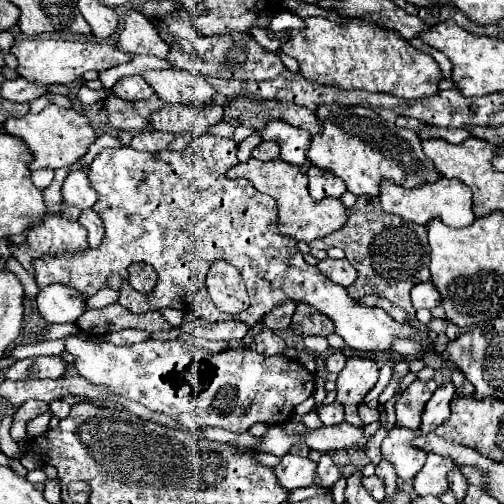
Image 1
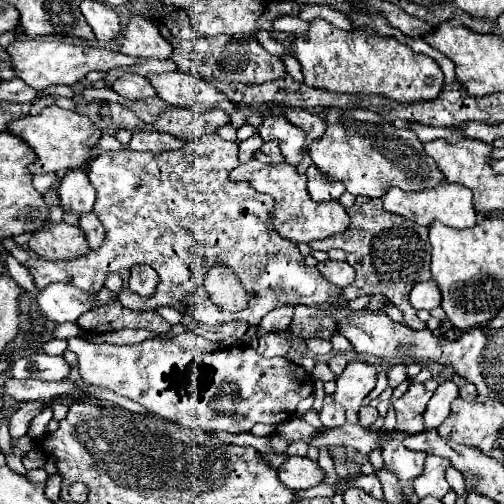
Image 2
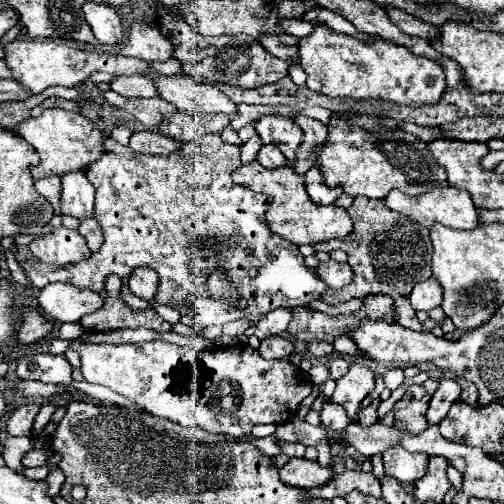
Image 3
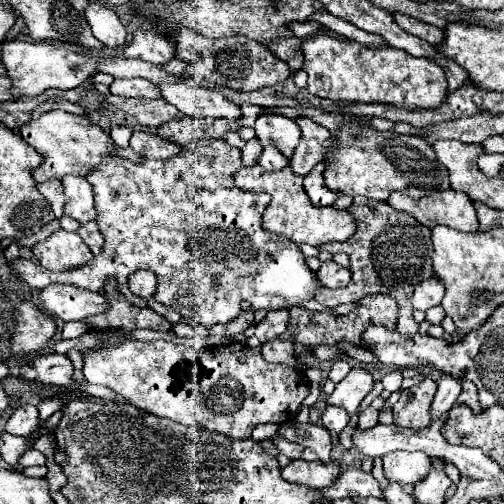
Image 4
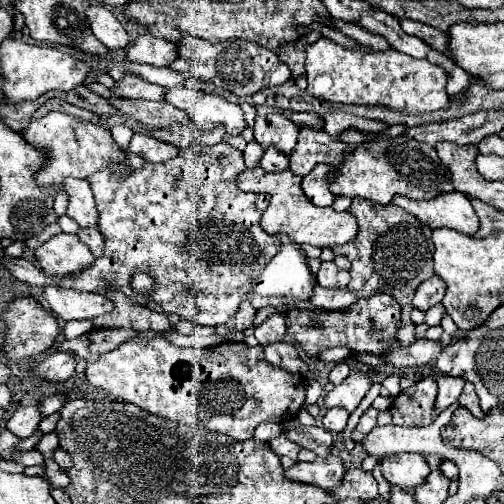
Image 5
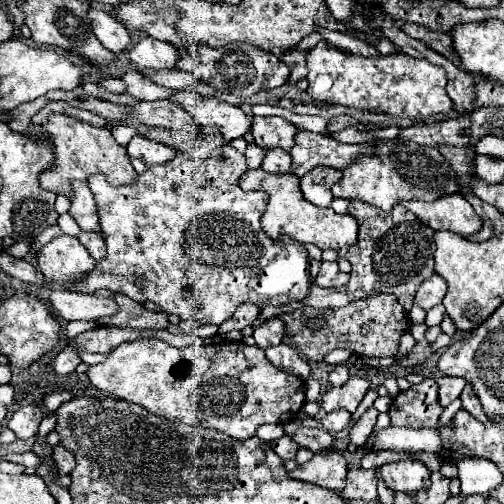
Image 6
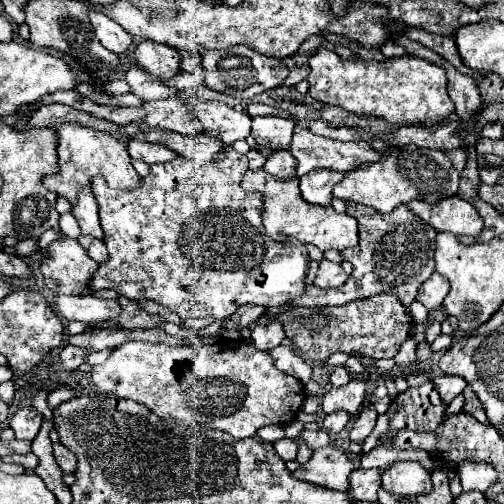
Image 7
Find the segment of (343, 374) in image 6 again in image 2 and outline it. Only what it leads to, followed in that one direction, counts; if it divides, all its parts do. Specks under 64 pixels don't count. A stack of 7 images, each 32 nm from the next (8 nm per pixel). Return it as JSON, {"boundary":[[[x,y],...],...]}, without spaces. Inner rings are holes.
{"boundary":[[[334,354],[334,356],[330,356],[330,360],[328,360],[328,368],[330,368],[330,372],[334,374],[334,376],[338,376],[344,368],[346,368],[346,356],[344,354]]]}

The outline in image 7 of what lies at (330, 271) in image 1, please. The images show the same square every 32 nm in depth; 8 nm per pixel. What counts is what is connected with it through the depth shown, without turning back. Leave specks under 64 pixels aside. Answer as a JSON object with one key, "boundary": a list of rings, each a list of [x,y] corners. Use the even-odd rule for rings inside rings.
{"boundary":[[[322,260],[314,284],[320,286],[320,288],[338,288],[346,280],[348,280],[348,274],[340,268],[340,264],[330,262],[330,260]]]}

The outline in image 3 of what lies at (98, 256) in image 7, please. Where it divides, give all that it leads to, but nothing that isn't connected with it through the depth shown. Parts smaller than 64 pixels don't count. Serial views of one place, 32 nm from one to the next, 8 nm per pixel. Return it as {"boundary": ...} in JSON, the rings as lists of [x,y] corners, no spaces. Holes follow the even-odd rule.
{"boundary":[[[90,216],[90,218],[82,220],[78,230],[80,230],[80,234],[86,238],[86,242],[88,242],[88,248],[90,248],[92,252],[96,252],[96,250],[102,246],[102,242],[104,242],[102,226],[98,224],[98,220],[96,220],[94,216]]]}

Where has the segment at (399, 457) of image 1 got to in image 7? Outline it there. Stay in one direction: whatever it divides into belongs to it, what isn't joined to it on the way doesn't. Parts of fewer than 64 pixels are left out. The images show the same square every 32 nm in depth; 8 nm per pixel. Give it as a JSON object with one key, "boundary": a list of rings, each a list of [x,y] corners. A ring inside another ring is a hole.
{"boundary":[[[396,462],[382,472],[382,486],[398,496],[416,496],[432,490],[430,472],[418,462]]]}

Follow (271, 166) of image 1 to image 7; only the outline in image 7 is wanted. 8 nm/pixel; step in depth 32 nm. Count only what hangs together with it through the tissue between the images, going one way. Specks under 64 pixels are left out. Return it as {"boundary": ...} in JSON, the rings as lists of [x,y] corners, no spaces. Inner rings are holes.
{"boundary":[[[260,168],[260,170],[248,170],[244,174],[240,186],[244,190],[256,190],[256,192],[268,194],[268,200],[266,200],[264,212],[262,212],[262,222],[272,240],[284,242],[286,238],[296,238],[302,244],[318,246],[322,252],[330,250],[330,248],[344,250],[344,248],[358,244],[356,218],[352,218],[348,214],[338,214],[338,212],[334,212],[334,208],[322,208],[322,206],[314,206],[314,204],[306,202],[300,194],[298,178],[278,180]]]}

